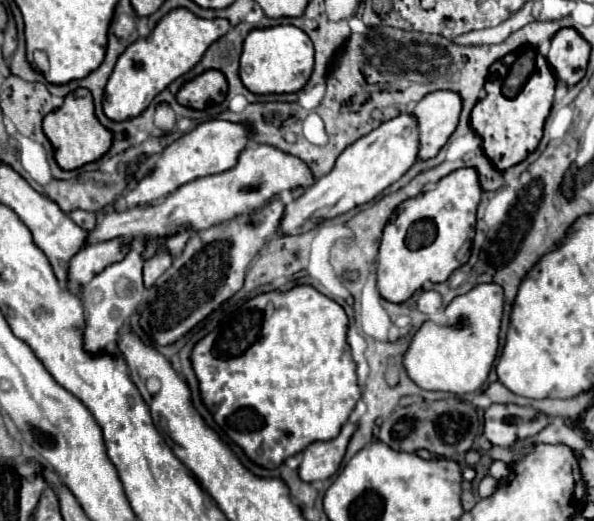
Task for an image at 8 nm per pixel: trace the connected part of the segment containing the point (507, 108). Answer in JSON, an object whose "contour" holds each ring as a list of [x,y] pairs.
{"contour":[[[541,55],[525,85],[513,99],[503,95],[503,83],[499,79],[485,83],[487,95],[479,99],[471,111],[471,129],[481,137],[483,153],[497,171],[507,171],[509,167],[525,161],[525,157],[537,149],[543,135],[543,123],[551,111],[555,83],[553,71],[549,71],[549,65]]]}

